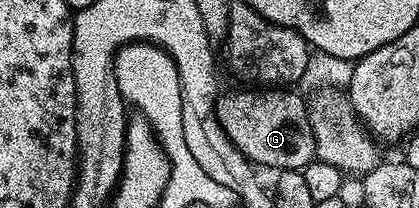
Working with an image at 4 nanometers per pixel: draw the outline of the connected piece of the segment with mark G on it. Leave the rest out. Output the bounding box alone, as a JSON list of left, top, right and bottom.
[214,87,315,171]

